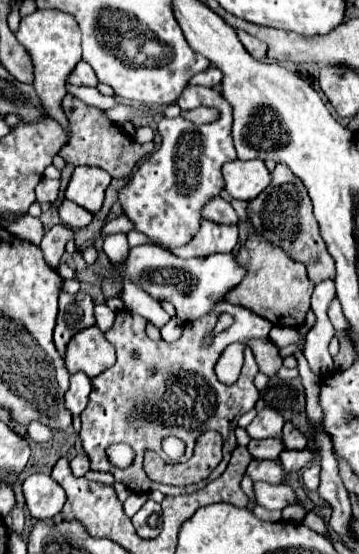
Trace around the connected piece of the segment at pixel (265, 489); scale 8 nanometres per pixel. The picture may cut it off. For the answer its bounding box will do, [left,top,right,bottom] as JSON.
[253,481,295,511]

